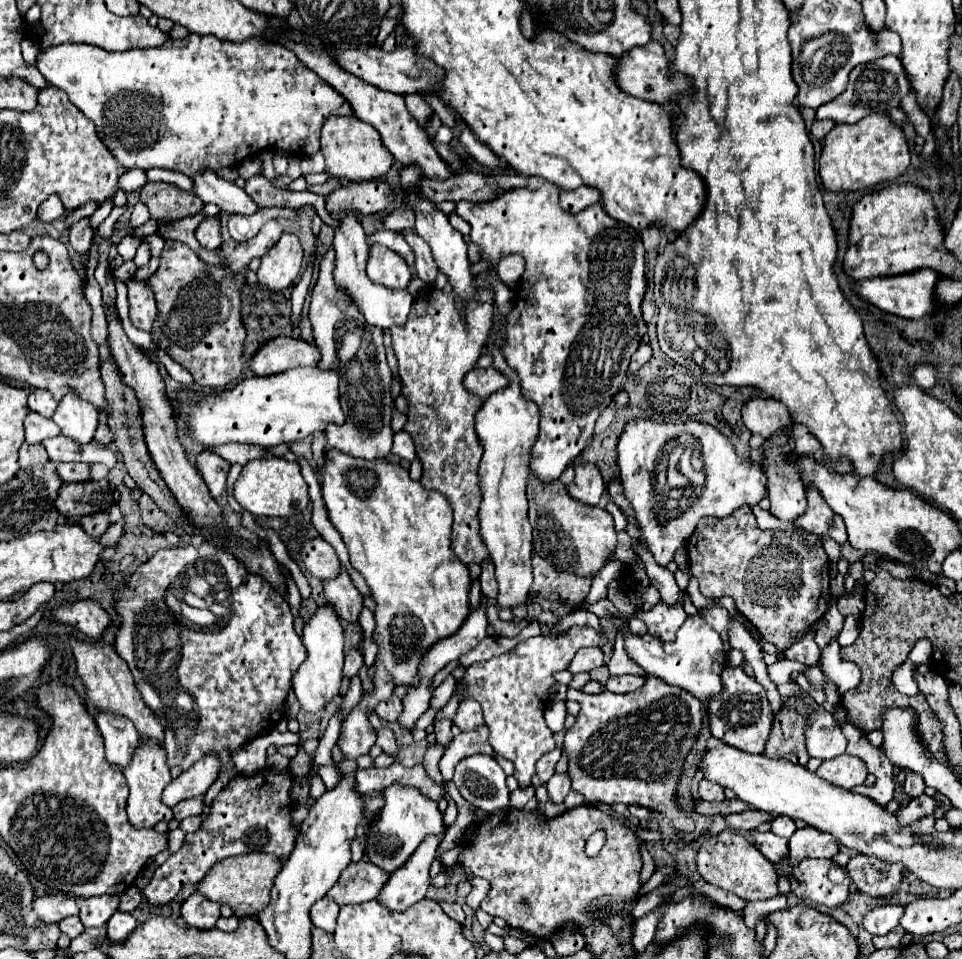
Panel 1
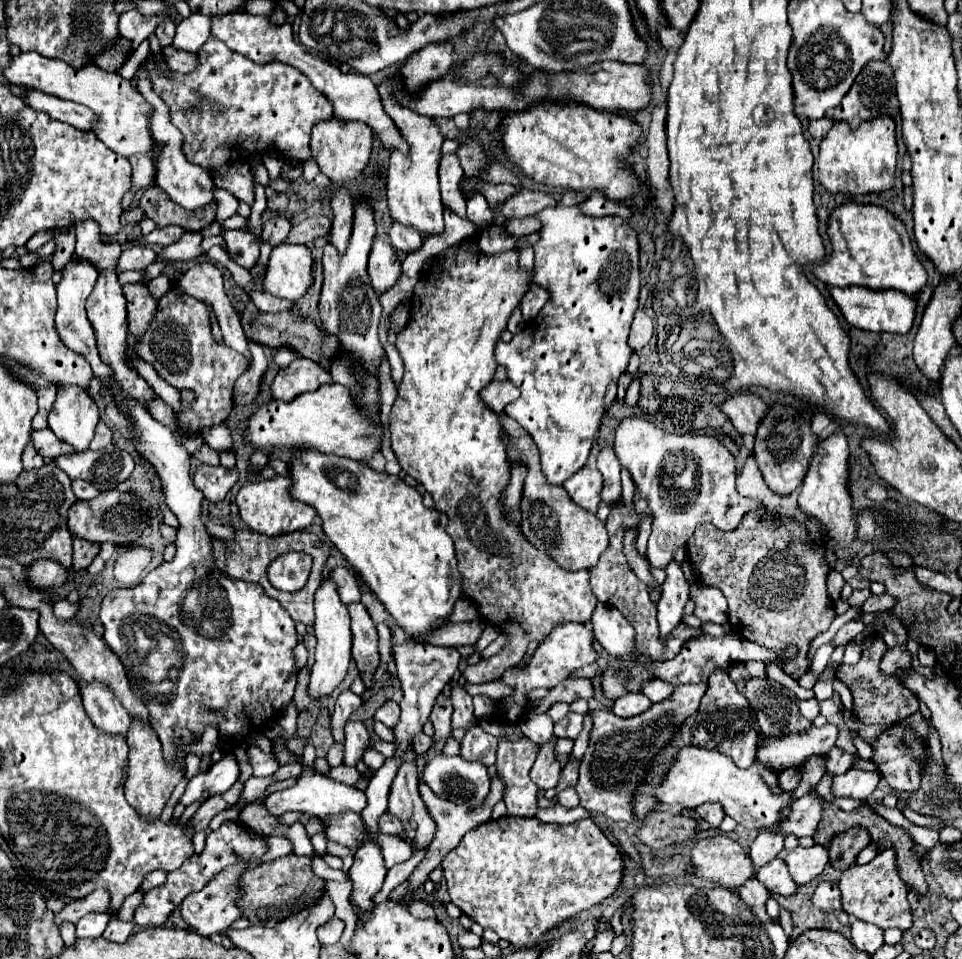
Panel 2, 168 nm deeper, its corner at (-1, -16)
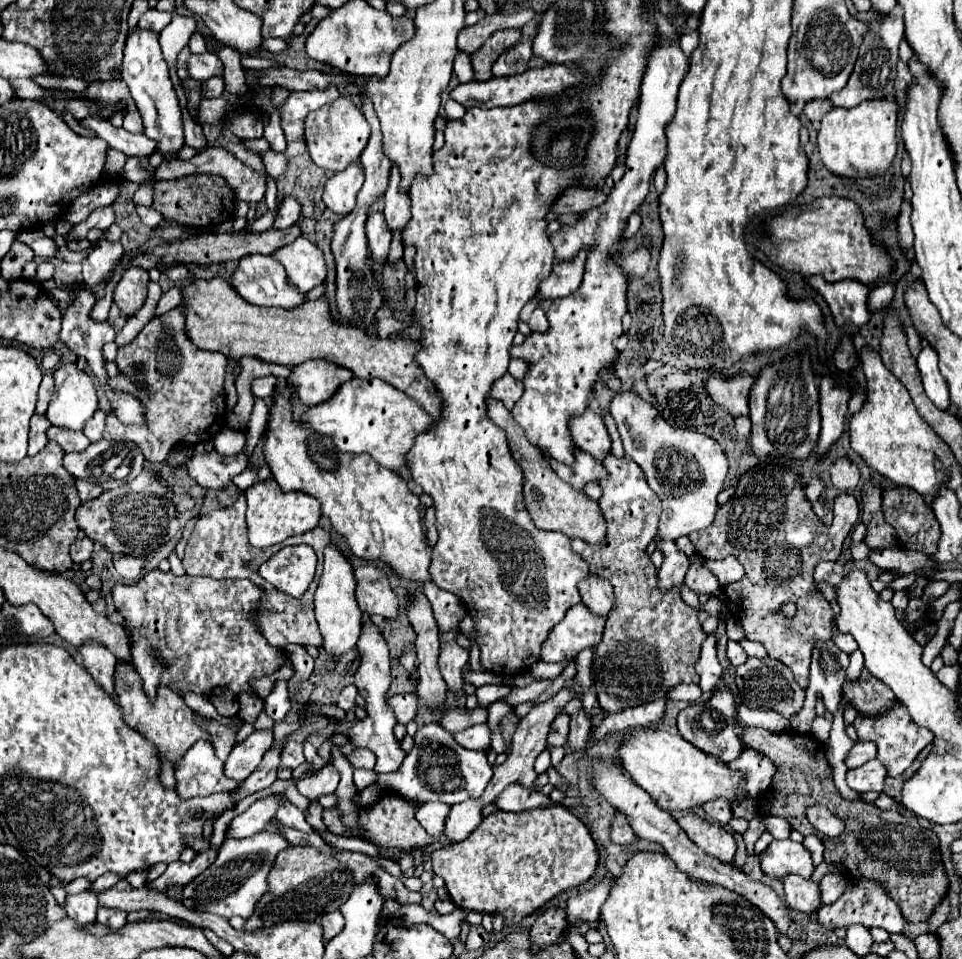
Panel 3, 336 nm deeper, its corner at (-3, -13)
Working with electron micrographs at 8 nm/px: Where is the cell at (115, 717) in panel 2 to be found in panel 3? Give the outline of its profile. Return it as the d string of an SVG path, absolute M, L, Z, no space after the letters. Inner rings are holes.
M85 641L79 649L79 655L83 657L85 669L93 675L93 679L111 695L115 697L115 687L113 687L113 669L115 669L115 657L105 649L105 645L97 641Z

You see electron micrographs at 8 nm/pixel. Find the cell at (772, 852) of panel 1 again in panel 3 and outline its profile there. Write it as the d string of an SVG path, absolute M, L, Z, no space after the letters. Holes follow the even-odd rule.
M789 875L789 877L785 877L783 885L785 885L785 901L791 909L807 913L807 915L819 909L821 899L819 899L817 883L797 877L797 875Z

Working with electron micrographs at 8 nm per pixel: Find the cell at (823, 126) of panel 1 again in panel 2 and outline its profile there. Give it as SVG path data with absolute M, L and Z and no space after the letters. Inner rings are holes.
M823 118L823 120L817 120L817 122L809 122L809 128L807 130L809 130L809 136L811 138L815 138L815 140L821 142L823 136L827 134L827 130L831 130L831 126L833 124L827 118Z

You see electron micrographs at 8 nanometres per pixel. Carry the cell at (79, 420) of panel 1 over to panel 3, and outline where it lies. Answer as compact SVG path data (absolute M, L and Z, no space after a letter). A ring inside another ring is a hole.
M67 363L55 369L55 393L47 409L47 417L53 425L81 431L85 421L97 411L97 393L93 379L77 369L75 363Z

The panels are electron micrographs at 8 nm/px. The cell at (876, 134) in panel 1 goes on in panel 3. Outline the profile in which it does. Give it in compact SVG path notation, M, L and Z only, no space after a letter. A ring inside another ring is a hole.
M895 97L867 99L857 107L833 107L821 119L819 153L825 167L841 177L873 177L883 175L897 153L897 115Z

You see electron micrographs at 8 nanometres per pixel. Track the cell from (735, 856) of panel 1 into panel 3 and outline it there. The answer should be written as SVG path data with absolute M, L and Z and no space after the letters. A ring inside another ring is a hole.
M687 813L687 815L679 817L677 823L687 833L687 837L695 845L699 845L705 853L719 857L721 861L733 861L735 839L725 827L721 827L713 821L701 819L695 813Z

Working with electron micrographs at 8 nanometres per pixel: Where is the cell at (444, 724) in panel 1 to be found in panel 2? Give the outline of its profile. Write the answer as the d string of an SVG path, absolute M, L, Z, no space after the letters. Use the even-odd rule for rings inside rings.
M441 694L431 712L431 722L435 726L435 740L441 740L441 738L447 740L451 736L451 714L453 714L451 700Z

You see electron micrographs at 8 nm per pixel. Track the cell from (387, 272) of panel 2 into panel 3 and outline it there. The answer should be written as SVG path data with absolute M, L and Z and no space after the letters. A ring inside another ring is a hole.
M371 213L367 217L367 239L369 239L371 255L379 265L383 265L389 253L389 243L391 243L391 231L385 225L383 213Z

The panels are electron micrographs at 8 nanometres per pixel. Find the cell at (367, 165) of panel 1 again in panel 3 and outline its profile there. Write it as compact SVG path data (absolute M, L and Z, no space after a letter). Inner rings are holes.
M339 97L337 101L323 105L321 109L317 109L305 117L307 153L311 155L313 163L317 167L325 169L327 173L339 173L351 161L359 159L361 151L367 145L367 139L369 139L369 123L365 121L359 107L347 97Z

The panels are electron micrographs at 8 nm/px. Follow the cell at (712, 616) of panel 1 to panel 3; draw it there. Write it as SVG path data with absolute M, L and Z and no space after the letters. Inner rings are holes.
M697 553L689 557L689 569L685 575L685 585L695 593L707 593L709 597L719 595L719 581L717 577L705 567L705 559Z

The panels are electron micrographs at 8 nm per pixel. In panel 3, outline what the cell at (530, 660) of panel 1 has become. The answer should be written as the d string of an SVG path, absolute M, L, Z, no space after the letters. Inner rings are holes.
M583 603L573 605L565 619L551 629L549 641L541 649L543 661L557 663L563 659L575 659L579 651L601 641L603 627L605 617L591 613Z

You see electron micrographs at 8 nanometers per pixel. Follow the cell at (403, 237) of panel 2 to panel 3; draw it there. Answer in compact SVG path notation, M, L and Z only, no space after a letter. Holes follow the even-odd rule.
M393 165L389 173L389 187L385 191L385 209L383 209L389 229L403 229L403 225L409 223L411 201L409 195L401 191L399 183L401 183L401 173L397 165Z

